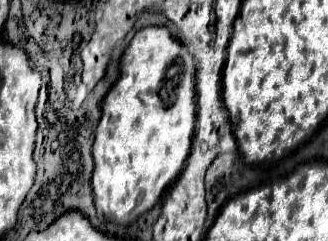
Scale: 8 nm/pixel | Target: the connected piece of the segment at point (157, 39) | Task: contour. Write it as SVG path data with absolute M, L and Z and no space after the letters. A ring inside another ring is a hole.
M144 27L130 41L122 59L122 73L102 101L102 119L92 147L92 191L98 217L118 225L134 223L142 213L150 211L158 203L164 191L182 173L196 125L194 71L192 55L168 33L166 27ZM172 67L180 67L180 71L174 75Z

